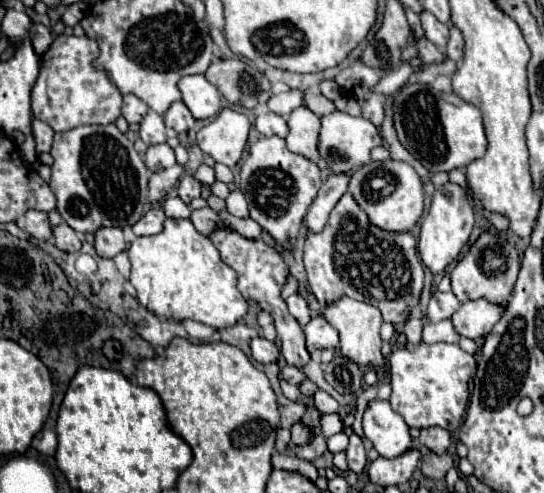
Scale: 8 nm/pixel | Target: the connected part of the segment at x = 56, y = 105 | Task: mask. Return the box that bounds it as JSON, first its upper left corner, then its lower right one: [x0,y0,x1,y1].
[32,35,122,131]

